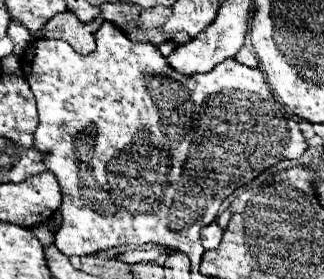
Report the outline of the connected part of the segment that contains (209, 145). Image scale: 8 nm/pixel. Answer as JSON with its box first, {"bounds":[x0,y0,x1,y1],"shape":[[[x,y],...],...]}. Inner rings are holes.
{"bounds":[20,24,308,256],"shape":[[[102,24],[96,30],[96,50],[88,56],[80,56],[74,52],[74,48],[64,40],[34,40],[20,56],[22,74],[26,76],[32,94],[38,102],[38,114],[40,114],[40,126],[36,130],[36,142],[34,146],[42,152],[46,152],[46,168],[52,170],[58,178],[58,184],[62,188],[62,228],[56,232],[56,246],[64,254],[74,256],[88,256],[94,252],[102,252],[108,248],[116,248],[122,244],[162,244],[168,248],[176,248],[180,252],[184,250],[196,250],[196,242],[200,242],[200,230],[208,226],[216,214],[218,206],[224,198],[228,198],[236,188],[250,184],[258,174],[272,168],[280,160],[296,160],[300,158],[308,144],[300,132],[300,126],[292,114],[284,112],[284,106],[278,104],[270,92],[270,86],[264,78],[264,74],[258,68],[242,66],[236,60],[224,60],[220,66],[216,66],[208,74],[176,74],[174,70],[168,70],[166,58],[160,54],[160,50],[152,44],[140,44],[124,38],[116,30],[116,26]]]}

